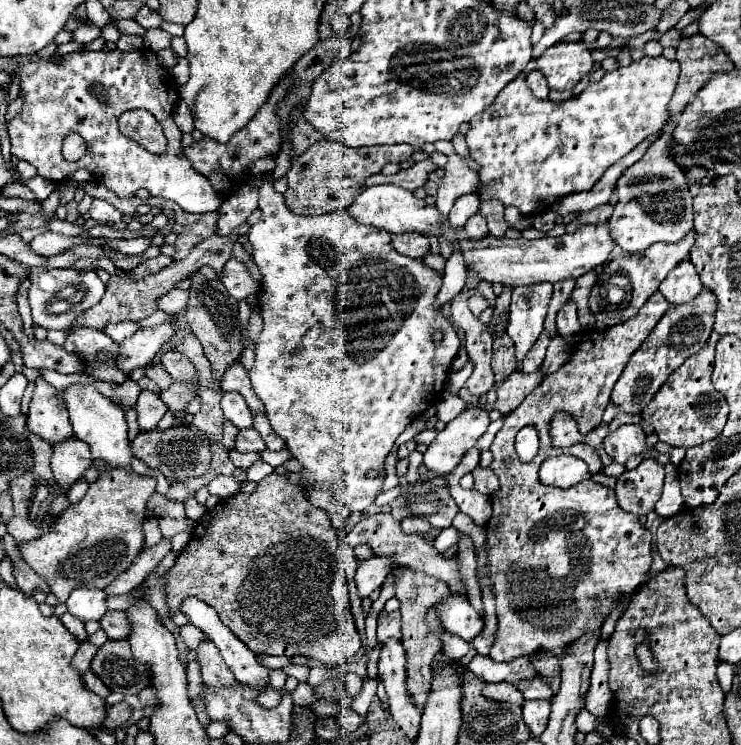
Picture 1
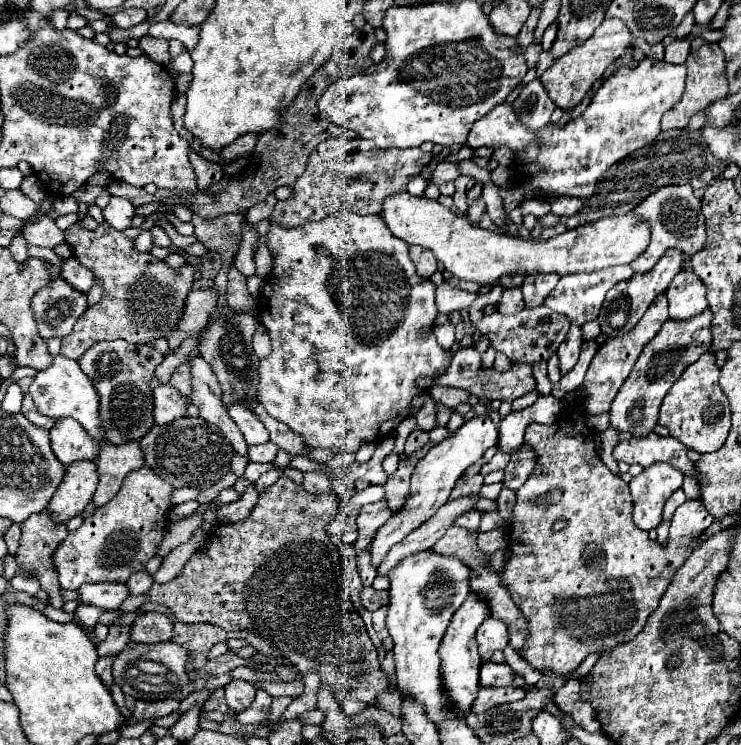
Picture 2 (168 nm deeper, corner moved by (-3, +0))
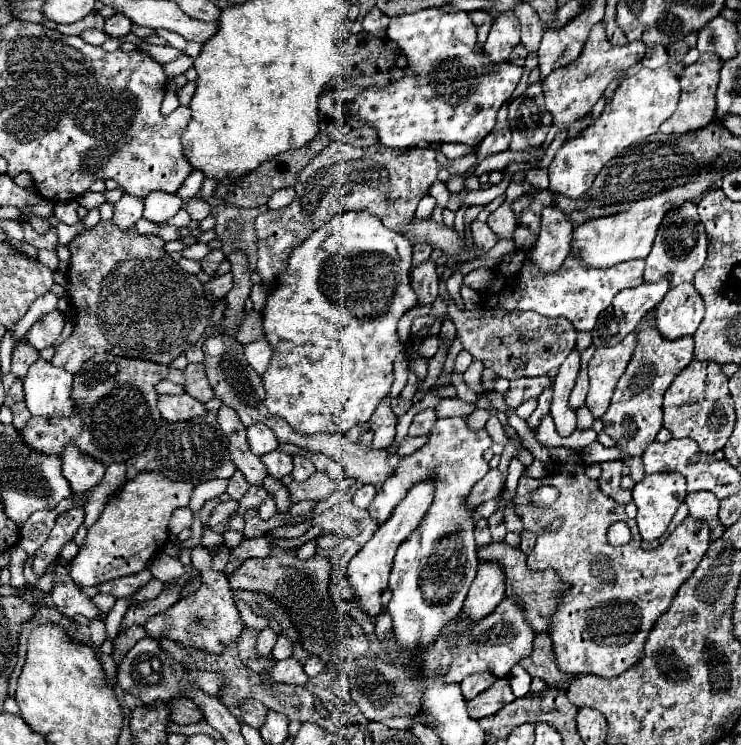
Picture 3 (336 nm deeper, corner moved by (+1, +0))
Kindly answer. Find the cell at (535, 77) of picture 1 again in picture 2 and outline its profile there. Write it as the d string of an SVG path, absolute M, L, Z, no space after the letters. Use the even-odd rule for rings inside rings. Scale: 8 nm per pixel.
M540 79L530 81L512 105L514 105L514 111L518 113L518 117L522 119L522 123L526 127L530 127L532 131L538 131L544 125L548 125L550 115L556 109L554 101L548 97L548 91L544 89Z

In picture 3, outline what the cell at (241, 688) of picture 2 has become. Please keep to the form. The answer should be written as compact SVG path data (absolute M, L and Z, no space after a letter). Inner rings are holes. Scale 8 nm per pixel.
M250 699L250 701L246 701L246 703L242 705L242 721L248 723L250 727L254 727L254 729L260 729L260 725L264 725L266 711L268 711L268 709L266 709L262 703Z

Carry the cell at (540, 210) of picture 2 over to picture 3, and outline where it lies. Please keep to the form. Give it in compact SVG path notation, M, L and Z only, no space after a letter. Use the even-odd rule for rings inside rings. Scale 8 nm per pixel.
M546 207L542 211L542 231L540 231L534 261L544 273L558 271L570 253L574 225L558 207Z

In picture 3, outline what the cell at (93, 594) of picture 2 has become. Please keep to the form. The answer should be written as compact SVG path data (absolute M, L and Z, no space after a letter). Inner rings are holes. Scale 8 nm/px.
M144 569L144 571L140 571L140 573L120 577L120 579L116 579L116 581L102 583L102 585L98 585L98 591L100 591L100 593L112 593L114 597L128 597L128 595L132 595L134 591L138 591L140 587L144 587L150 579L152 579L152 573L150 573L148 569Z

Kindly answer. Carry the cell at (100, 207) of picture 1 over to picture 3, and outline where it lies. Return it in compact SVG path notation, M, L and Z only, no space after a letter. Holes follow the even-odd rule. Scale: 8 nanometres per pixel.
M126 193L118 203L114 203L114 219L112 221L120 229L128 229L142 217L142 211L144 211L144 199L132 197Z

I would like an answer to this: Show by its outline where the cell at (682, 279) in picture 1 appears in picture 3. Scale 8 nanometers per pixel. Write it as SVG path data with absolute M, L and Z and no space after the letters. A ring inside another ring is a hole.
M694 285L672 287L662 303L656 307L656 329L664 339L676 341L686 335L694 335L704 317L704 301L696 293Z

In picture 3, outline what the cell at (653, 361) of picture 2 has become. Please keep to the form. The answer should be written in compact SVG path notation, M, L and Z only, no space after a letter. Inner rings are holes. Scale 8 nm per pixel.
M646 321L638 329L638 345L636 351L620 377L610 409L602 417L604 433L616 441L616 449L620 449L620 461L630 467L632 481L644 479L644 465L640 461L644 449L656 439L658 431L662 429L662 397L674 377L692 361L694 339L684 337L678 341L666 341L654 327L646 327Z

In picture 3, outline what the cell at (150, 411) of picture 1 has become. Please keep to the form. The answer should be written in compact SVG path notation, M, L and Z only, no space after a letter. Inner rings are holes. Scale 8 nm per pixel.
M184 393L184 395L160 395L158 409L162 413L162 419L168 423L190 421L194 417L202 417L202 413L206 411L204 403L196 401L188 393Z

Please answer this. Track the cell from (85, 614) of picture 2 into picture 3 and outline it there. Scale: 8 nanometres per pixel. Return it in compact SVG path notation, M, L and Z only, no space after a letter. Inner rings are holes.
M96 595L94 599L94 605L100 609L100 611L104 611L104 613L108 613L112 607L114 607L114 603L116 603L116 597L112 597L112 595Z

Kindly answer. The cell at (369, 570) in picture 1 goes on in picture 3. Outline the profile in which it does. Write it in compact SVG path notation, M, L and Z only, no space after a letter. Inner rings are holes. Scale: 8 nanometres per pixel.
M492 469L490 473L484 475L484 479L480 479L474 485L472 493L468 495L468 505L472 509L476 509L480 503L484 503L484 501L500 495L502 489L504 489L504 475L498 469Z

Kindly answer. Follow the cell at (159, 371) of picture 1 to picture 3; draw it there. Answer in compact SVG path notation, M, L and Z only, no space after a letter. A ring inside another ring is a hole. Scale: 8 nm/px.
M190 363L184 371L186 375L186 393L190 393L192 397L196 397L198 401L206 403L214 397L214 391L206 379L206 367L202 363Z

